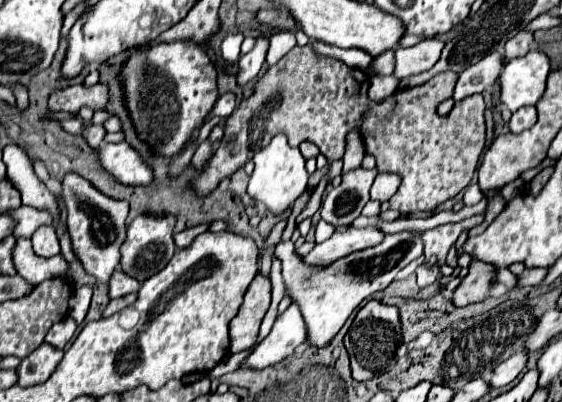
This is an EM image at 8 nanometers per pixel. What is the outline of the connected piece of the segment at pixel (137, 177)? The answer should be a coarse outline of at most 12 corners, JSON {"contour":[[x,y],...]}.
{"contour":[[128,142],[98,150],[122,184],[152,184],[154,174]]}

